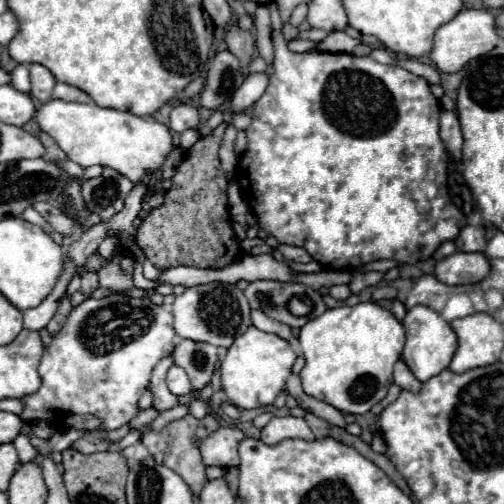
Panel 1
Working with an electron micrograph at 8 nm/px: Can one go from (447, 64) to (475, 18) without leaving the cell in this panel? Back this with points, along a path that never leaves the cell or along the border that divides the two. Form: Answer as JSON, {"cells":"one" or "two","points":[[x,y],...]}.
{"cells":"one","points":[[460,39]]}

